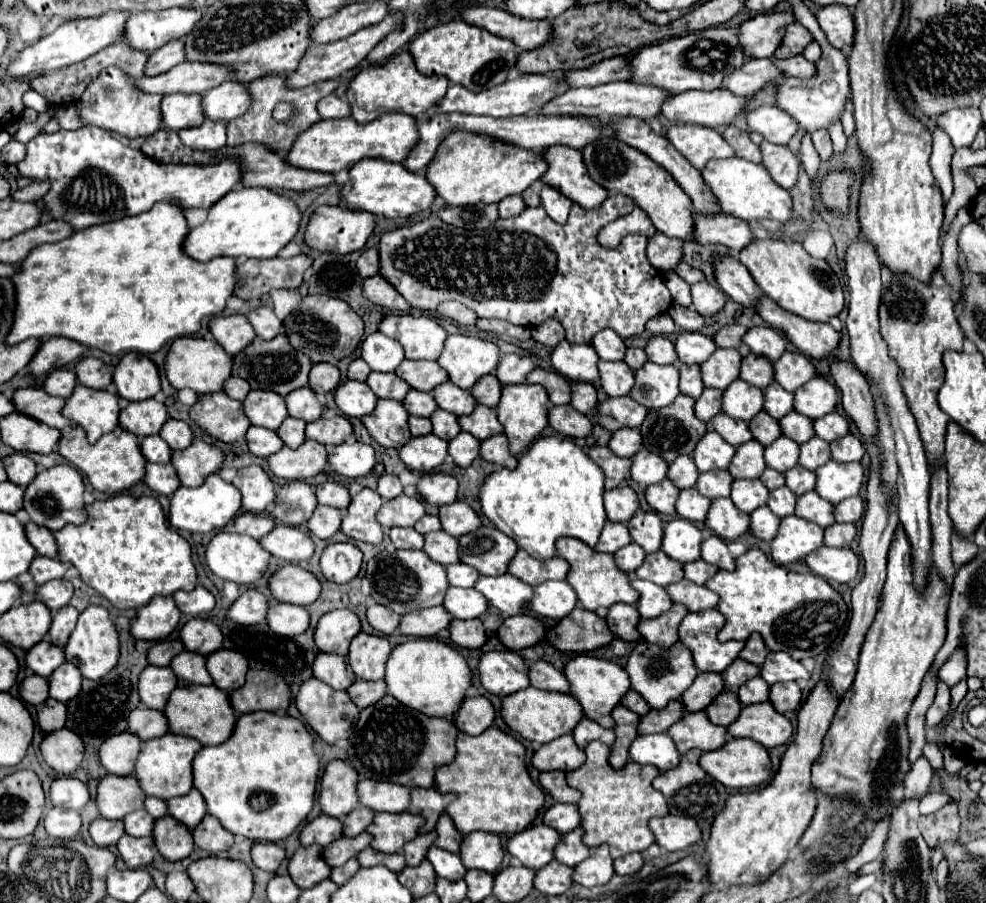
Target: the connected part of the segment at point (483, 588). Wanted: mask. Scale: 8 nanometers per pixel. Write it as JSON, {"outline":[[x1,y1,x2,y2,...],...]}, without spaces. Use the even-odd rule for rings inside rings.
{"outline":[[510,573,500,577,478,577,474,589,480,591,504,617,522,613,532,597,532,587]]}

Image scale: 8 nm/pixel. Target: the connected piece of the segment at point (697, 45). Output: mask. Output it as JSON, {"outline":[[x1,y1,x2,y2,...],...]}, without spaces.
{"outline":[[710,27,698,33,666,39,658,45,648,45,638,49,630,57,630,69,632,69,630,81,662,87,672,95,684,93,690,89,712,91,722,87,724,77,732,73,732,69,738,69,740,65,744,65,746,59,748,57,744,57,744,49,740,49,740,41,736,37,736,29]]}

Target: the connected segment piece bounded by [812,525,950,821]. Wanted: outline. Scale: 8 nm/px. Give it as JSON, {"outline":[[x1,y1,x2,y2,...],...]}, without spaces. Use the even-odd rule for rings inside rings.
{"outline":[[902,525,896,527,890,551,888,551,888,579,882,591,882,599,878,603,878,613,872,623,872,627,866,633,866,641,860,651,860,663,858,673,854,677,854,683,850,687,852,695,844,695,840,701,840,707,832,719,832,725,824,737,822,751,818,759,812,765,812,783,816,789,826,793,846,793,852,795,860,807,866,819,878,821,886,813,892,813,892,809,904,799,902,789,902,777,910,769,910,763,906,759,908,755,908,735,904,719,912,707,912,701,916,699,922,679,928,673,930,665,934,663,936,653,944,645,946,637,946,611,948,611,948,599,950,589,944,589,944,581,936,577,936,567,930,569,928,583,924,591,916,591,914,579,912,579,912,547,906,537,906,531]]}

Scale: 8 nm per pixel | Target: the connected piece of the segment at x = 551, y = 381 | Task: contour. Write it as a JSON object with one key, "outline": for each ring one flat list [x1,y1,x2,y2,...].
{"outline":[[536,367,534,371,528,373,526,381,528,383,542,385,548,391,548,397,550,397,550,401,554,405,560,405,560,403,566,403,568,405,568,401,570,401,570,385,556,371,546,371,546,369]]}

